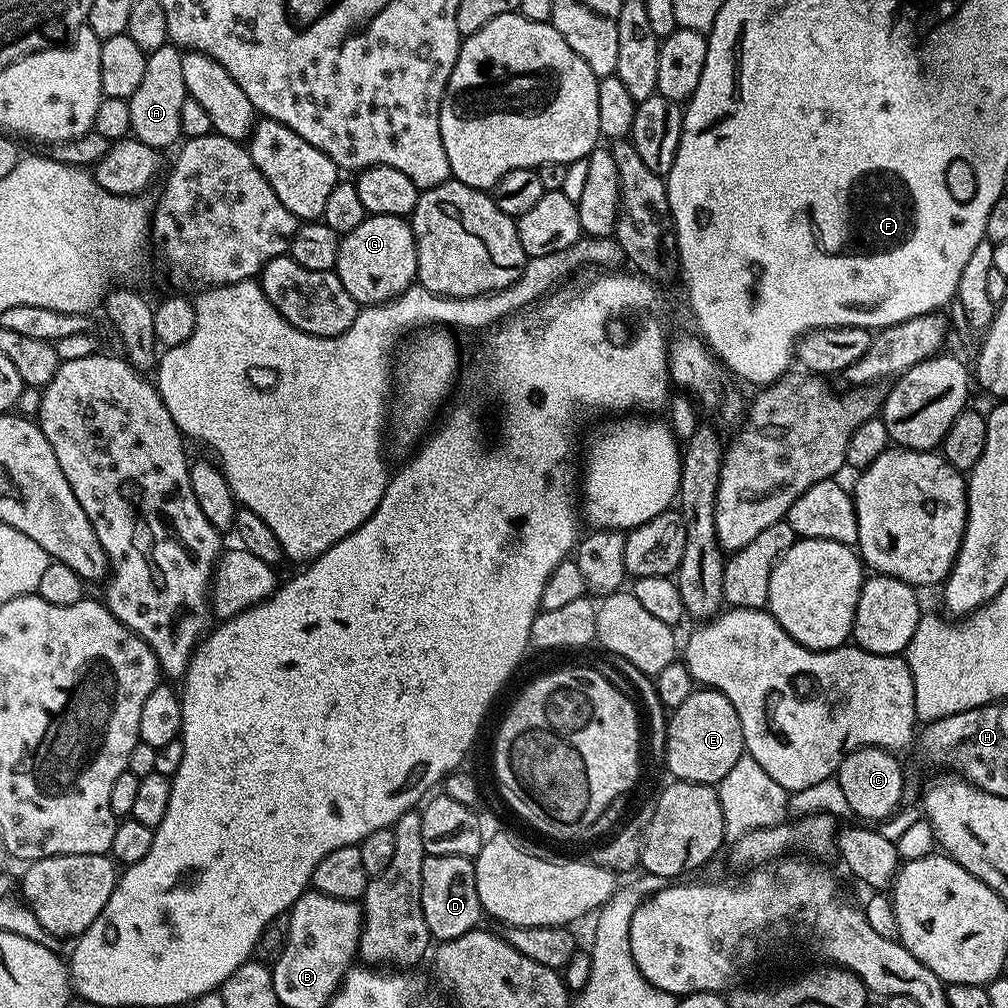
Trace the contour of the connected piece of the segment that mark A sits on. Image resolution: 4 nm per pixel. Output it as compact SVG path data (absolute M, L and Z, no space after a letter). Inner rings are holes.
M171 42L148 53L146 75L143 76L138 90L134 90L134 94L127 99L130 106L131 135L157 150L165 150L172 143L175 145L182 136L182 102L190 99L182 75L183 57L184 52Z

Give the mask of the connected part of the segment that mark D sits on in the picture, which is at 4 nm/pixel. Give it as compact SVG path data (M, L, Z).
M425 856L422 862L422 914L426 914L426 926L430 930L433 941L453 940L462 934L473 931L482 917L480 899L478 898L478 882L476 866L466 856Z

